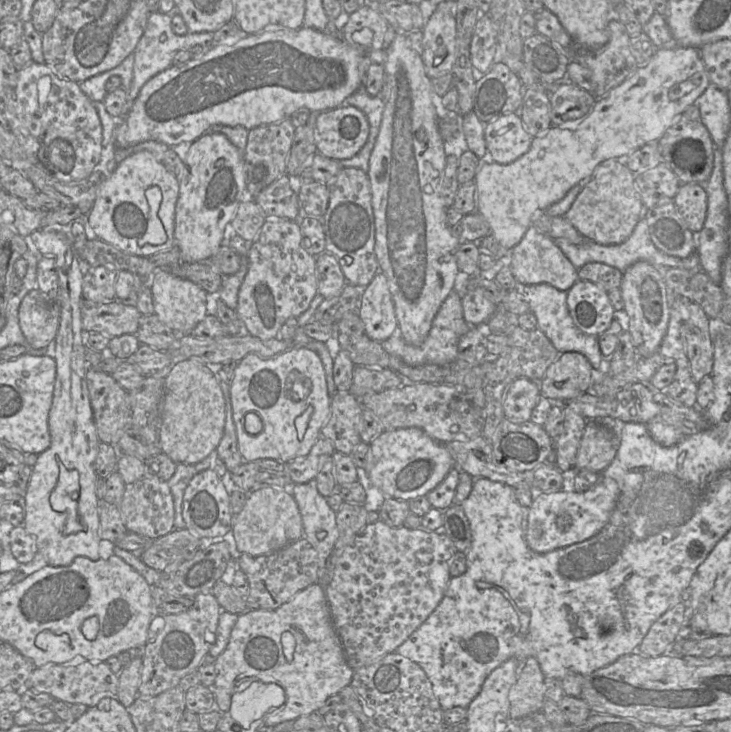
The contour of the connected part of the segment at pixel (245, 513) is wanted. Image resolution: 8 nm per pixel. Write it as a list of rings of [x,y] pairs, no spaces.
[[[261,487],[248,493],[242,511],[233,516],[231,528],[240,553],[262,556],[278,551],[304,537],[304,528],[298,505],[288,490]]]

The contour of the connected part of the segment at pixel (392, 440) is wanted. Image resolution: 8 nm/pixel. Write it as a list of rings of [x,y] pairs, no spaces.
[[[419,428],[385,430],[369,446],[373,455],[373,467],[367,473],[368,478],[386,497],[403,501],[426,496],[455,466],[445,445]]]

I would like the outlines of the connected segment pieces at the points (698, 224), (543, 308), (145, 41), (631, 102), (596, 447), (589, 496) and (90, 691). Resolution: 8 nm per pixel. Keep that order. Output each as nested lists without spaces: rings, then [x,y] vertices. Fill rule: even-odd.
[[[681,184],[673,202],[686,226],[693,233],[700,232],[707,215],[707,193],[703,184]]]
[[[516,282],[516,290],[526,298],[540,329],[560,352],[579,352],[586,356],[595,373],[606,372],[608,359],[600,351],[598,337],[581,331],[574,323],[567,306],[567,291],[562,291],[547,283],[525,285]]]
[[[159,10],[150,12],[143,35],[139,39],[134,51],[133,78],[127,92],[126,115],[139,94],[143,85],[156,74],[173,65],[173,59],[180,50],[190,50],[195,45],[207,45],[212,47],[213,32],[196,32],[177,35],[171,27],[171,15]]]
[[[658,47],[644,65],[639,65],[620,85],[606,95],[597,98],[591,111],[583,118],[569,120],[559,126],[552,125],[543,134],[534,136],[529,150],[511,163],[485,163],[476,173],[476,211],[488,222],[490,233],[505,250],[517,245],[528,227],[533,224],[533,215],[544,212],[549,206],[561,200],[567,192],[584,179],[589,179],[595,168],[610,158],[629,155],[647,143],[658,141],[674,121],[683,115],[685,109],[696,102],[704,93],[710,80],[699,48]],[[699,73],[700,84],[677,100],[669,98],[669,90]]]
[[[587,420],[575,460],[575,469],[602,473],[613,461],[619,437],[598,420]]]
[[[604,476],[585,492],[536,492],[527,510],[525,538],[528,547],[536,553],[547,553],[593,537],[608,522],[619,493],[617,482]]]
[[[78,655],[65,664],[36,667],[29,677],[28,687],[68,704],[79,703],[93,707],[103,698],[117,698],[118,682],[118,676],[105,662],[90,662]]]

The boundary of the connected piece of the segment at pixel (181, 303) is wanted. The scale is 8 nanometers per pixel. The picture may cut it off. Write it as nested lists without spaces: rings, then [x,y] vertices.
[[[157,269],[150,278],[154,314],[167,327],[188,335],[206,316],[207,292],[194,282],[173,274],[170,269]]]

